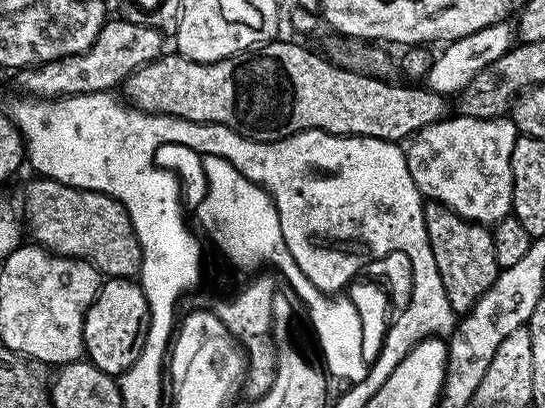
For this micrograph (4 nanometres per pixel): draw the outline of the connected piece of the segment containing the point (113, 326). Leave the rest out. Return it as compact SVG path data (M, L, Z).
M107 277L84 316L85 357L105 374L121 376L136 364L150 331L150 305L141 285L130 278Z

